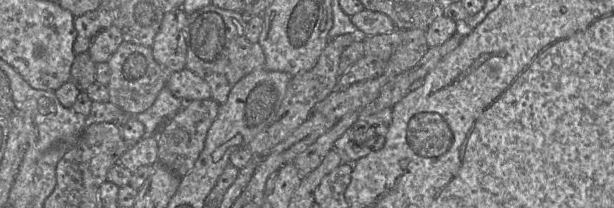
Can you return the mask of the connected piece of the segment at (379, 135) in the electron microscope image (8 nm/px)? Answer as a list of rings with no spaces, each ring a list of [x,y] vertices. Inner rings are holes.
[[[392,107],[368,116],[360,116],[334,143],[345,162],[354,163],[383,148],[392,123]]]

